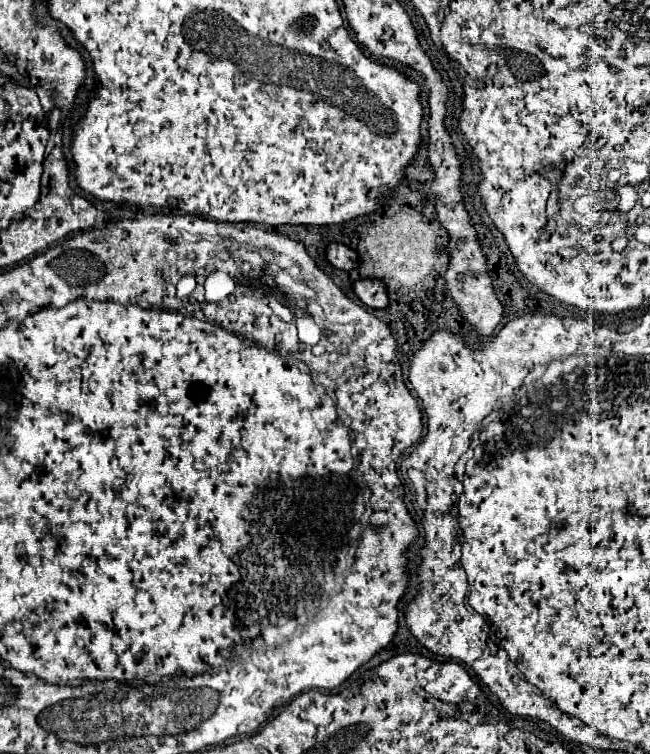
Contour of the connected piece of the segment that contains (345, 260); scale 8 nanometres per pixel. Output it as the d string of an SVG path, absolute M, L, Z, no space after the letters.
M332 242L328 248L326 248L326 258L332 266L340 268L340 270L352 270L356 268L358 264L358 254L346 246L346 244L336 244Z

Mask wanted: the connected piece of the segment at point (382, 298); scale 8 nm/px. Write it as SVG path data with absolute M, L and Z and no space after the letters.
M370 278L356 280L354 292L368 308L386 308L388 306L386 286L380 280L370 280Z

